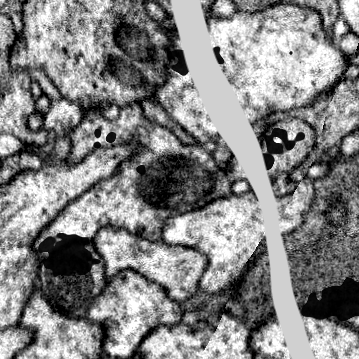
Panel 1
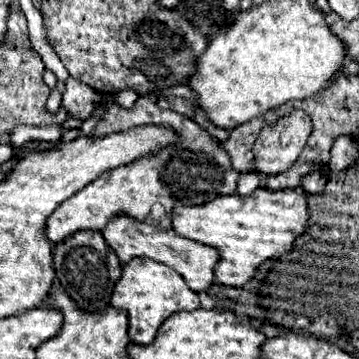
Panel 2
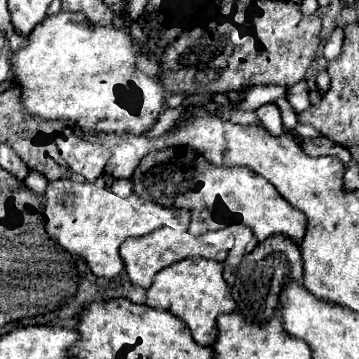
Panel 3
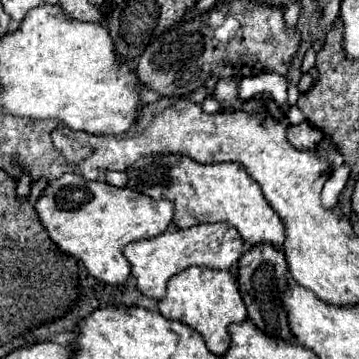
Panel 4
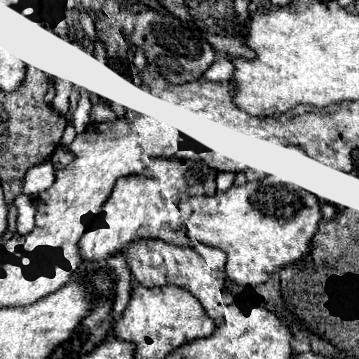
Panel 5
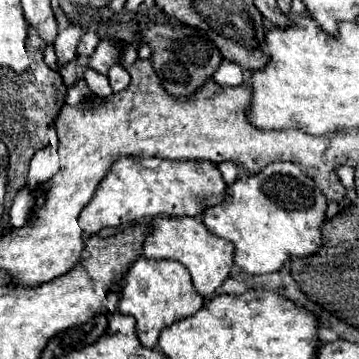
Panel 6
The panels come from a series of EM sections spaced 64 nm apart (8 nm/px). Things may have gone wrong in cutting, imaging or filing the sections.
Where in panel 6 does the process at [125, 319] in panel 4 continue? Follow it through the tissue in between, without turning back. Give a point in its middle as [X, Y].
[261, 329]

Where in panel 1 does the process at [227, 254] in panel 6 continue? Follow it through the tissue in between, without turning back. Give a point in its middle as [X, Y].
[178, 269]

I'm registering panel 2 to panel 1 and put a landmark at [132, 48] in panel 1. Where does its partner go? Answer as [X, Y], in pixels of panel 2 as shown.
[150, 39]

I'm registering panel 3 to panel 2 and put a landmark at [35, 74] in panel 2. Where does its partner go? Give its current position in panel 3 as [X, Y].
[338, 82]

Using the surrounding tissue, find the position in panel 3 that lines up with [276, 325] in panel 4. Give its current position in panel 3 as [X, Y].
[261, 317]

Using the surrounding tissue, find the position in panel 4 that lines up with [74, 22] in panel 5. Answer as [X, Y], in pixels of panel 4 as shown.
[300, 25]

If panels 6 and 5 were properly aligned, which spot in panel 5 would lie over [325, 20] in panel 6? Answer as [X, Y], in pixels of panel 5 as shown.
[324, 5]

